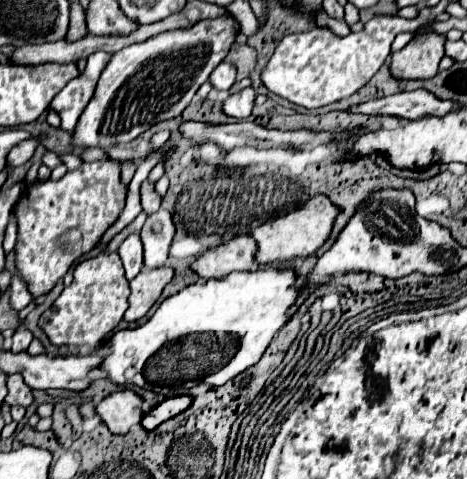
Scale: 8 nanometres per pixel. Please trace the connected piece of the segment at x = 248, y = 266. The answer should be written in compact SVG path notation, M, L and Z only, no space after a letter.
M234 236L214 248L208 248L190 264L190 268L200 278L222 278L236 270L252 270L256 268L254 248L256 244L250 236Z

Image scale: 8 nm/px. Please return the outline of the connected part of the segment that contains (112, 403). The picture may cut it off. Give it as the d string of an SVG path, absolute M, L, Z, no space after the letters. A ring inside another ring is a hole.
M118 390L96 404L96 414L112 434L126 434L142 420L142 398L132 390Z

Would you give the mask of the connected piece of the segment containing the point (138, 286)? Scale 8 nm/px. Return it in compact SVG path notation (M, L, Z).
M168 266L154 268L154 270L142 268L140 274L130 282L130 308L126 310L124 320L136 322L142 316L146 316L146 312L158 300L164 286L172 280L172 276L174 270Z

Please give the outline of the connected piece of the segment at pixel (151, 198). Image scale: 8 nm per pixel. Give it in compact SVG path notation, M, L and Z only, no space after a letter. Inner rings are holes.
M148 178L142 183L142 208L146 214L156 212L160 208L160 194L156 192L155 183Z

